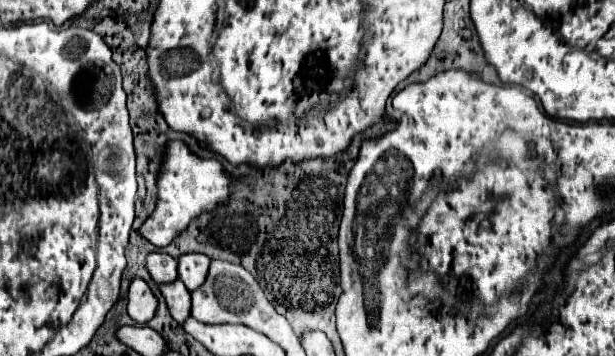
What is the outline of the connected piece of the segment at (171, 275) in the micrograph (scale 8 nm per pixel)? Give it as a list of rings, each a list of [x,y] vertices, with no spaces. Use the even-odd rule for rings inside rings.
[[[151,253],[147,257],[147,269],[153,277],[155,283],[173,283],[179,279],[177,273],[177,259],[173,259],[171,255],[165,253]]]

